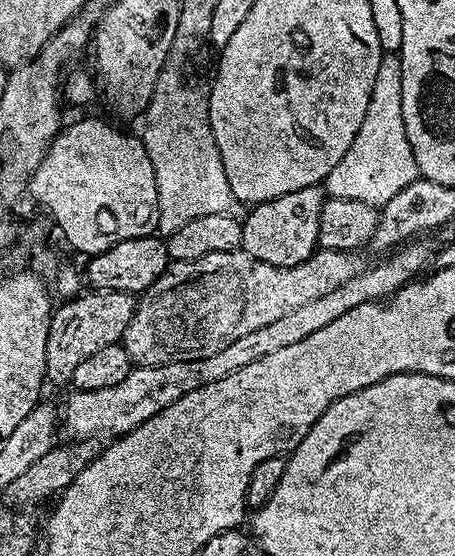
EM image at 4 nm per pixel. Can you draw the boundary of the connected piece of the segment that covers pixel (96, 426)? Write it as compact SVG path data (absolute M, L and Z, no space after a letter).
M421 241L410 242L407 246L390 254L387 257L390 259L377 264L375 267L373 265L366 266L364 271L359 272L355 277L351 277L351 281L347 281L347 285L339 285L339 289L331 289L331 293L323 293L323 297L315 297L313 301L307 301L307 305L299 305L299 309L294 309L291 313L283 313L283 317L279 317L276 321L270 321L269 324L263 325L259 329L254 329L252 333L246 333L245 336L239 337L239 341L231 341L231 345L227 345L227 349L219 349L219 353L211 353L211 357L164 363L158 367L142 367L137 365L127 373L127 377L123 377L123 381L119 381L119 385L111 385L111 389L95 389L94 391L74 390L72 392L73 396L65 403L65 411L63 407L64 434L66 431L69 434L68 438L73 441L89 441L97 437L93 435L120 437L125 432L133 431L139 425L143 425L143 421L155 417L160 411L167 409L175 401L179 401L179 397L191 393L203 385L211 385L215 381L223 381L223 377L235 373L235 369L243 369L243 365L251 365L251 361L259 361L263 357L268 357L270 353L275 353L278 349L283 349L283 345L295 345L295 341L303 341L303 337L311 337L311 333L315 333L319 329L331 325L331 321L343 317L343 313L347 313L359 305L391 297L400 287L414 282L424 272L421 270L425 266L427 268L430 266L431 251L428 251L419 242Z

